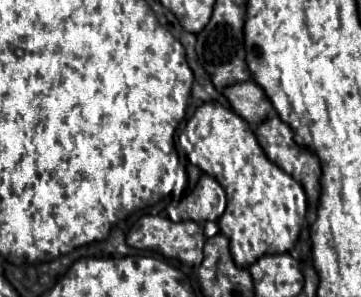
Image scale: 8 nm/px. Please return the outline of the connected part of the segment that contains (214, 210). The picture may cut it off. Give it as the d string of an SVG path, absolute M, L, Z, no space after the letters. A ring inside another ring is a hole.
M201 175L197 187L176 205L169 205L166 212L173 222L191 220L203 225L207 221L217 221L225 211L225 203L223 187L211 175Z

